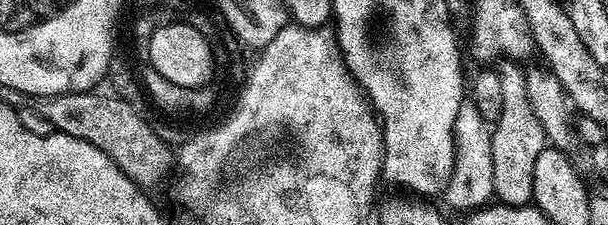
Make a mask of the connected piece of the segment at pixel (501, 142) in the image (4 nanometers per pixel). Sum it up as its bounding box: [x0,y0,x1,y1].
[491,60,546,206]

